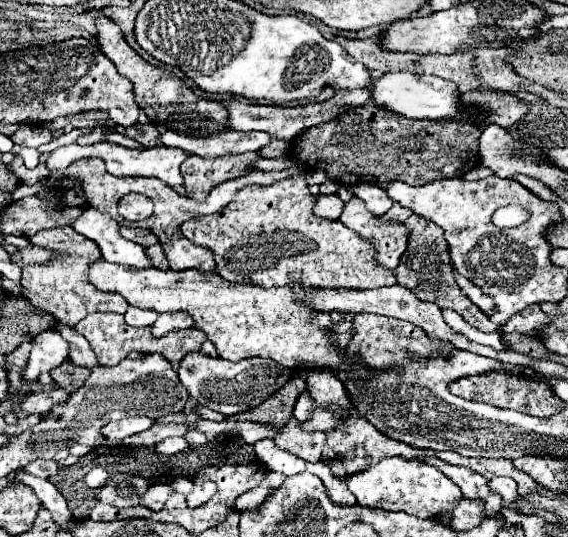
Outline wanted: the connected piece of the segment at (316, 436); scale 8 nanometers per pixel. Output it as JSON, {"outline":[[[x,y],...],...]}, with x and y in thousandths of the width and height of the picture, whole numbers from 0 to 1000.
{"outline":[[[518,777],[507,784],[507,791],[500,795],[500,803],[482,818],[482,825],[535,855],[535,858],[546,858],[546,862],[560,862],[567,855],[567,832],[574,825],[574,806],[567,803],[553,803],[553,806],[539,806],[525,795],[525,784],[518,784]]]}

